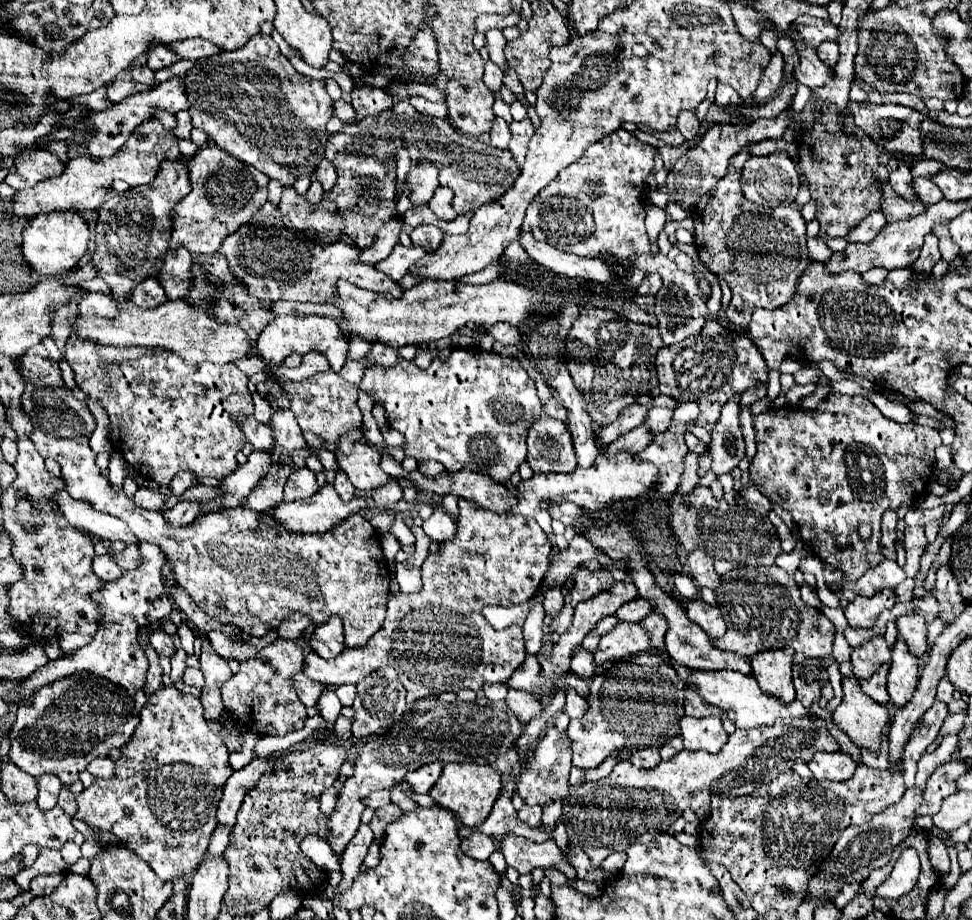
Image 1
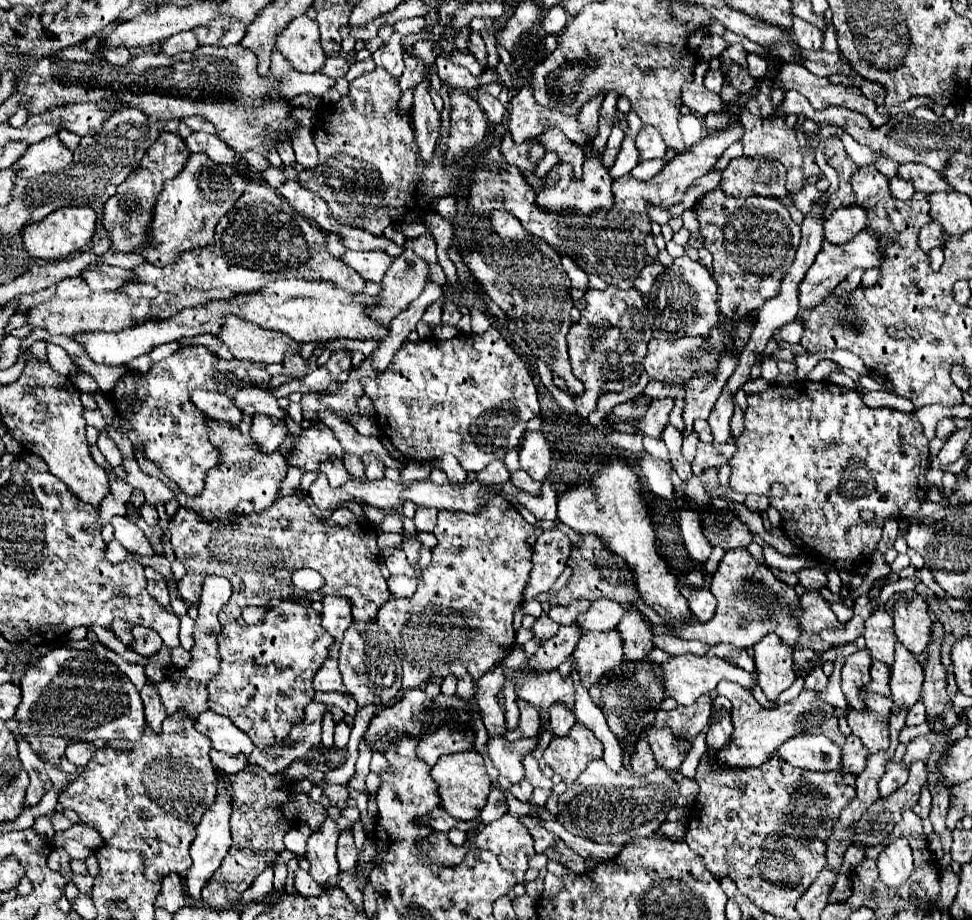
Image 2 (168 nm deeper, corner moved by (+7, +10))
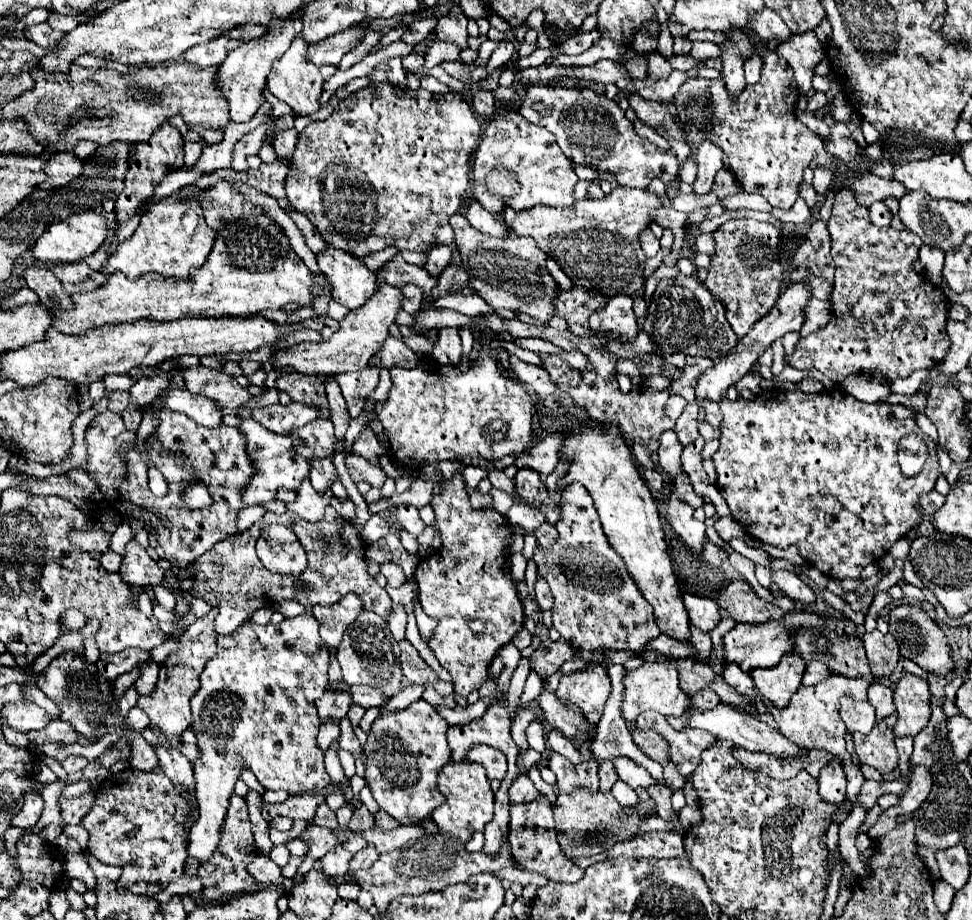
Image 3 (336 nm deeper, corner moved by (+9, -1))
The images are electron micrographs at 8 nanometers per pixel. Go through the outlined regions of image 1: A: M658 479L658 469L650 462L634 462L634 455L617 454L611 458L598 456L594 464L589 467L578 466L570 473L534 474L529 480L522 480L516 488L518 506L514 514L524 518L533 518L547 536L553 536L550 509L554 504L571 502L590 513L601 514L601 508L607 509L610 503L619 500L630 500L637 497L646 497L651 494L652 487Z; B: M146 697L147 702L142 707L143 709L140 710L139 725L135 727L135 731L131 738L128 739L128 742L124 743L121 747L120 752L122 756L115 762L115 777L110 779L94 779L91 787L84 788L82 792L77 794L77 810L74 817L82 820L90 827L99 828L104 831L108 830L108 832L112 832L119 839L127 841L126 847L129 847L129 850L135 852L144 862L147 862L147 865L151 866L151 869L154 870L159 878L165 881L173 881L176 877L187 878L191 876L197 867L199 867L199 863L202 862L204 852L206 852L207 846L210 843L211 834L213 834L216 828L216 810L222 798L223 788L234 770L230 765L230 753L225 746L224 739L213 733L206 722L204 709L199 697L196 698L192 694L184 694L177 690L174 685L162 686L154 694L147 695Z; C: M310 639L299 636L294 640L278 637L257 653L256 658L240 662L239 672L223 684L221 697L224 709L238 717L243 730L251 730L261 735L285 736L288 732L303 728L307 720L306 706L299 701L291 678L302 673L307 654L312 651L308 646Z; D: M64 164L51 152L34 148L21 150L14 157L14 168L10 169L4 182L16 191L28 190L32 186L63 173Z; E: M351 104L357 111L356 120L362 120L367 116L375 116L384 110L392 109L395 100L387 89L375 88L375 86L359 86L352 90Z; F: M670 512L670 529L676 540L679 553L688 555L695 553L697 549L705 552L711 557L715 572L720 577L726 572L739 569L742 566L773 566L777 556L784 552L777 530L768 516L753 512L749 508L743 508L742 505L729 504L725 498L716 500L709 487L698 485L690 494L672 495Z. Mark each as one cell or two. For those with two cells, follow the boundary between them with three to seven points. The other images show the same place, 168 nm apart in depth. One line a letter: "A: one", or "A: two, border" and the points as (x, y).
A: one
B: one
C: one
D: one
E: one
F: one

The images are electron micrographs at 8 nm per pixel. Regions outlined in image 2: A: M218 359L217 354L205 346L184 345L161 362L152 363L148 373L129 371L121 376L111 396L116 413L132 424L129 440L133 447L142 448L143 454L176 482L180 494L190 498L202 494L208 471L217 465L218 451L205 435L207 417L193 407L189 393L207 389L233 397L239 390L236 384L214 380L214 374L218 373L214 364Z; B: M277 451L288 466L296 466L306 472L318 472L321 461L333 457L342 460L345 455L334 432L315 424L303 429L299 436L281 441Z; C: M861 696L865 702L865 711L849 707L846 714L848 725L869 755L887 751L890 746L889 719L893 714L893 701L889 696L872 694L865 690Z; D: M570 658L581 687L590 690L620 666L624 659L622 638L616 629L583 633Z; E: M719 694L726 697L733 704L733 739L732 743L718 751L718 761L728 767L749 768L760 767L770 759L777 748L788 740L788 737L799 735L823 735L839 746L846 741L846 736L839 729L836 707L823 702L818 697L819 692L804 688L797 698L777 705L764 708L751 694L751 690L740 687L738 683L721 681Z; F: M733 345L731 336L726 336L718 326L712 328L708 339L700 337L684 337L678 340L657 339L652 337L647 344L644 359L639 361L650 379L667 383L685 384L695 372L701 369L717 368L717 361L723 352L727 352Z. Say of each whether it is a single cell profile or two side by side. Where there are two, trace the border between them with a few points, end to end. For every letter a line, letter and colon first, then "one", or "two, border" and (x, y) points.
A: one
B: one
C: one
D: one
E: one
F: one

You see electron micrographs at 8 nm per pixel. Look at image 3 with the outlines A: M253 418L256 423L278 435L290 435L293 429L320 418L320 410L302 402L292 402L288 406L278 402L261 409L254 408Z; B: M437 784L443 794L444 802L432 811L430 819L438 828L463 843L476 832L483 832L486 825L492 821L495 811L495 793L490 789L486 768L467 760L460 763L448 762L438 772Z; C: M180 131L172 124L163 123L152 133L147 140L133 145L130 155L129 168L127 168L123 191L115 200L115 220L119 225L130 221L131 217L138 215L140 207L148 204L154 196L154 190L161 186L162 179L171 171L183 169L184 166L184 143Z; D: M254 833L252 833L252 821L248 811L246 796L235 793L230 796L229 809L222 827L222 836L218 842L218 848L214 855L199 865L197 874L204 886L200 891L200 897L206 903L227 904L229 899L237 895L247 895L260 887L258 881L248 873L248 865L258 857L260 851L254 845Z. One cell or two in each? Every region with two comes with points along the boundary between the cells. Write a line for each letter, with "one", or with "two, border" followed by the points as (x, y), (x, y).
A: one
B: one
C: one
D: one

